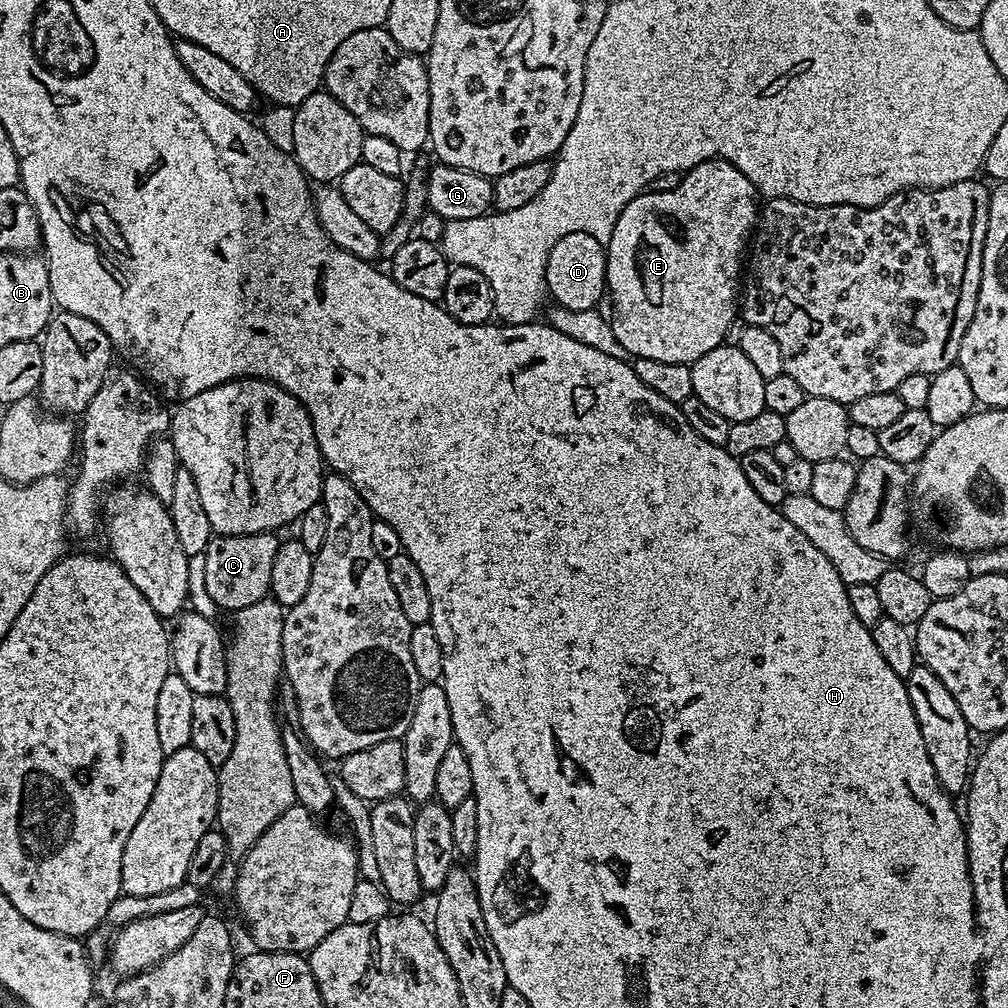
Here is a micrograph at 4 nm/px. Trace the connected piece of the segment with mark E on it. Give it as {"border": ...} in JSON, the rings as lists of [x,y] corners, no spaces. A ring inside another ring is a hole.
{"border":[[[722,159],[704,160],[698,166],[689,168],[683,173],[681,181],[674,190],[654,193],[645,190],[639,196],[628,203],[622,210],[618,222],[614,226],[614,234],[606,246],[608,257],[608,279],[606,281],[606,292],[612,296],[612,312],[610,319],[612,329],[622,342],[622,346],[628,351],[629,357],[654,358],[654,362],[678,362],[691,366],[702,354],[710,354],[719,344],[725,343],[728,331],[732,328],[732,319],[738,316],[738,297],[742,292],[742,269],[746,264],[746,253],[750,248],[750,241],[754,235],[754,229],[758,223],[758,193],[756,187],[730,162]]]}

